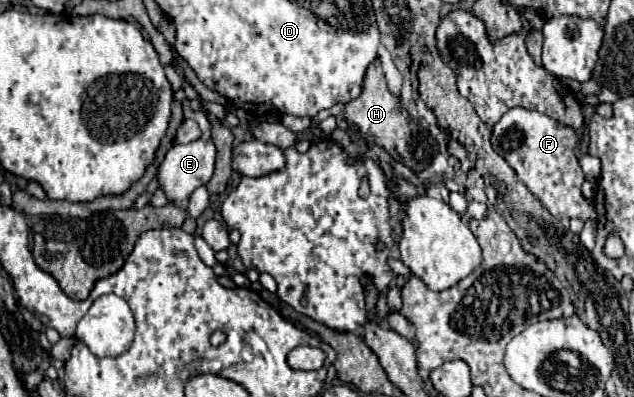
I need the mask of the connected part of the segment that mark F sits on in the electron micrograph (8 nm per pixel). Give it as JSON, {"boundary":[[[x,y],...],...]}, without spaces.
{"boundary":[[[511,108],[503,118],[493,126],[491,144],[497,154],[501,154],[507,164],[517,172],[519,180],[541,200],[541,204],[555,216],[555,218],[591,218],[595,220],[597,214],[593,206],[583,198],[581,184],[585,176],[581,166],[573,154],[577,138],[575,130],[541,114],[535,110],[525,108]]]}

